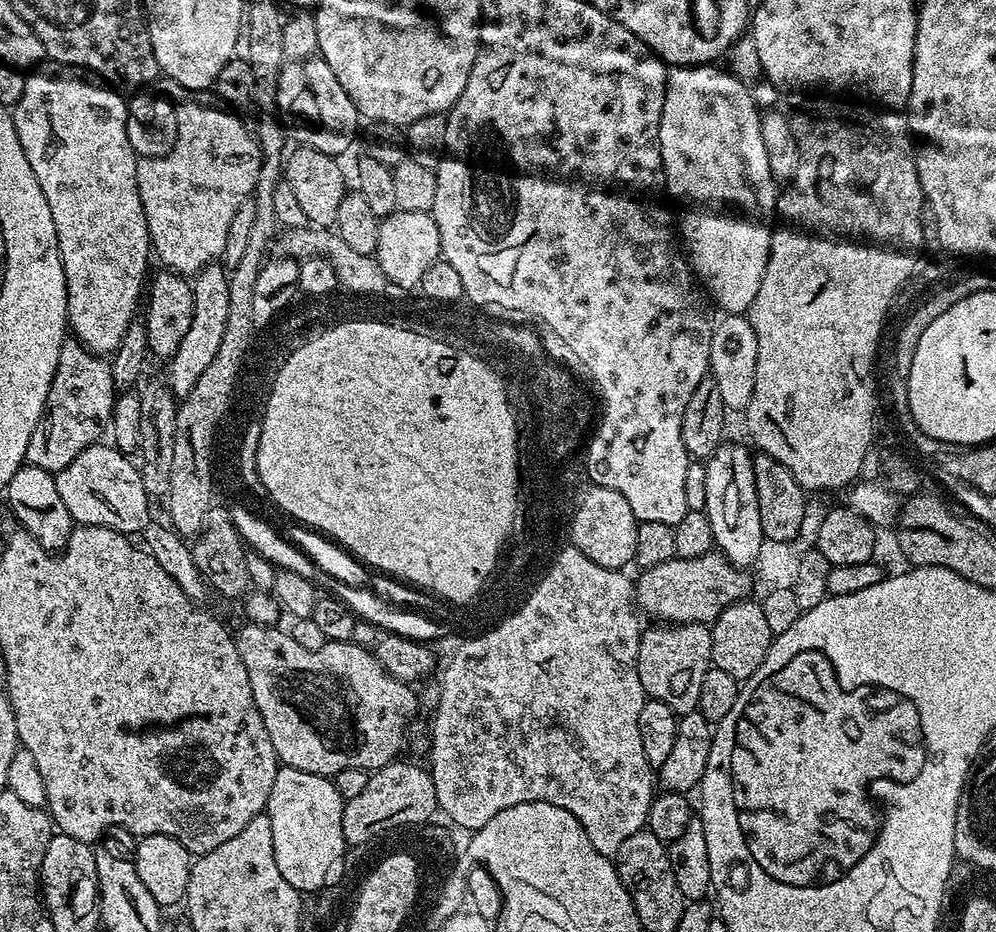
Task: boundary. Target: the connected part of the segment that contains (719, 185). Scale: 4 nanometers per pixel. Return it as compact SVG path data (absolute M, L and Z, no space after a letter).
M676 66L669 71L660 119L660 153L667 195L692 207L678 216L678 232L693 273L698 274L699 283L703 287L704 284L708 287L721 313L744 314L758 295L758 286L762 286L762 274L770 254L772 228L756 220L743 220L740 216L704 212L704 207L708 200L725 200L740 208L761 208L771 213L778 199L778 181L770 174L766 146L762 143L762 112L754 102L749 85L743 84L723 67L716 67L720 66Z

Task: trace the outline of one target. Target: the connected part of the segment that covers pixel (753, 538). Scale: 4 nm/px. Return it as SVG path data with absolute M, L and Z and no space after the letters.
M722 442L714 450L714 454L709 456L704 469L706 470L706 506L703 512L710 518L710 530L714 530L714 545L721 552L727 560L731 562L735 568L743 568L745 570L751 569L756 564L759 558L759 551L765 540L764 531L762 530L762 518L758 514L758 494L756 493L756 487L754 486L754 466L752 465L753 453L747 452L740 444L728 444L729 442Z

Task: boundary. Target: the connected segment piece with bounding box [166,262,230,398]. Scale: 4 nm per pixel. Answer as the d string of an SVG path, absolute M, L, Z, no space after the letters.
M223 263L206 265L195 274L191 286L194 294L194 322L190 322L190 331L183 336L178 350L166 364L166 379L178 398L186 397L190 390L194 390L198 378L202 378L202 373L206 371L206 366L210 366L214 354L218 354L218 346L222 346L222 333L226 330L226 317L230 314L230 286Z

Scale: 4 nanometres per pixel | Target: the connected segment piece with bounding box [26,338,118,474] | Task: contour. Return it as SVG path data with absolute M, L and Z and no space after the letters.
M75 338L65 339L62 350L58 350L58 370L54 370L54 382L50 382L50 394L46 394L46 406L34 434L30 434L30 446L26 446L27 463L53 474L60 472L78 454L101 439L112 422L112 411L118 395L112 377L112 365L103 355L93 354Z

